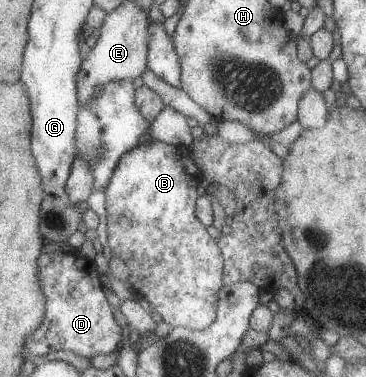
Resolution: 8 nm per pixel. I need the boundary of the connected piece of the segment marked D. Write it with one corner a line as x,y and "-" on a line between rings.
63,250
43,252
37,257
37,280
45,296
45,308
41,324
24,340
31,355
43,357
53,350
68,350
91,358
118,350
119,342
123,342
121,326
113,318
93,260

